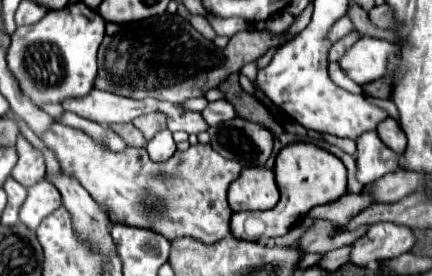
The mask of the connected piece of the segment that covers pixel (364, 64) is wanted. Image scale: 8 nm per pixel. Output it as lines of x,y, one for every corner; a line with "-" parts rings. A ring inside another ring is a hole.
361,38
341,58
341,68
357,84
379,80
389,70
389,56
397,56
397,44
379,38

